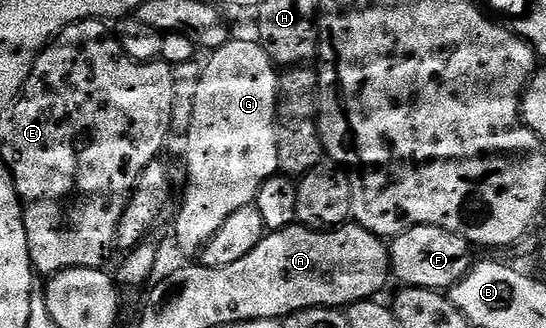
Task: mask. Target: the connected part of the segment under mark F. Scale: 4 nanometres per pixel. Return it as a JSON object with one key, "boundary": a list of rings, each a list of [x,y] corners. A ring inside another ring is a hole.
{"boundary":[[[413,226],[389,243],[390,273],[393,281],[403,287],[449,291],[470,270],[474,263],[471,243],[456,232],[435,226]],[[472,251],[472,252],[471,252]]]}

